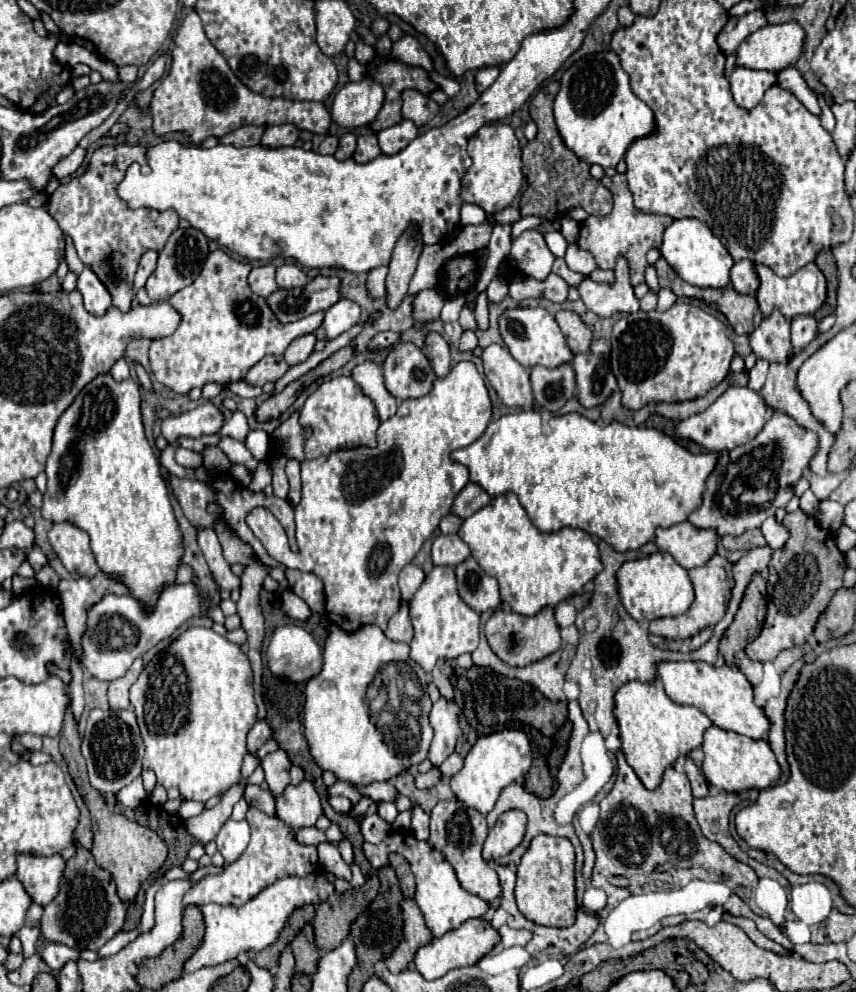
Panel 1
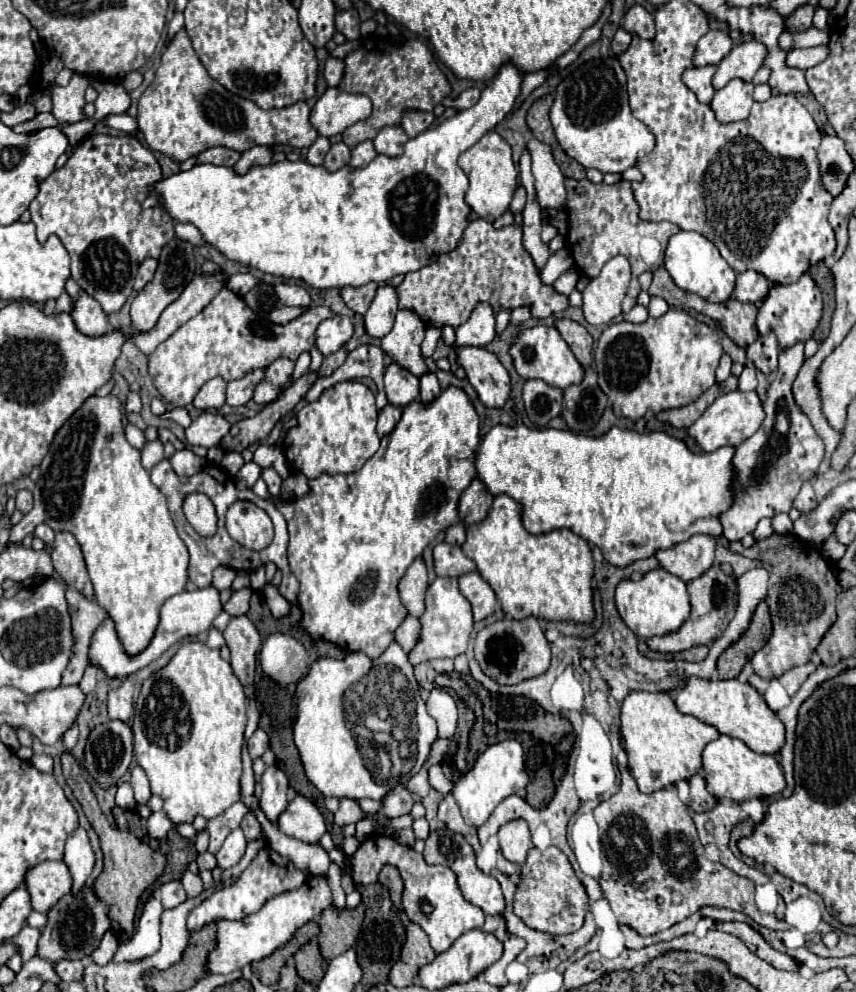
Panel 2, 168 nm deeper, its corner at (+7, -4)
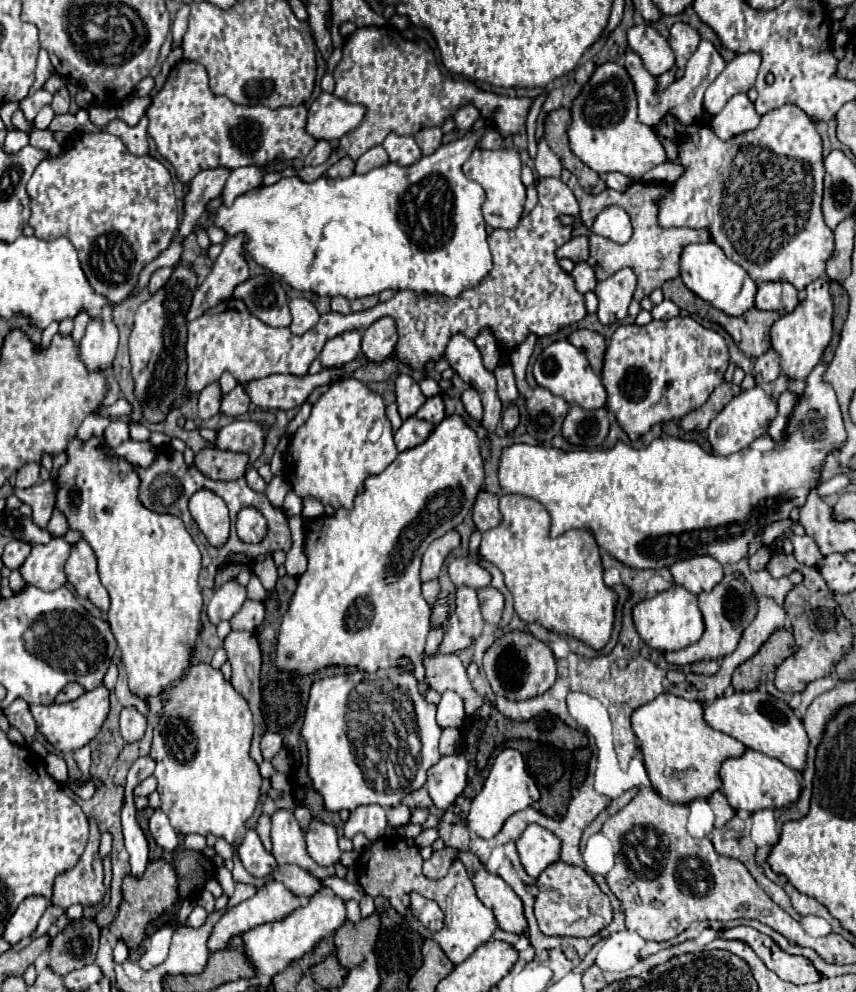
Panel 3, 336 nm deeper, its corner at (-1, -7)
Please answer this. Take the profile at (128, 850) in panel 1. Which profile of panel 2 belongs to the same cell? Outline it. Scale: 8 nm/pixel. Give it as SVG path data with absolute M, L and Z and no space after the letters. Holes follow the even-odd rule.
M70 751L62 753L62 769L64 769L68 787L72 789L74 797L82 805L84 815L88 817L90 825L94 827L96 835L100 837L100 845L102 845L102 853L104 853L104 867L102 867L102 873L98 875L98 879L94 881L94 891L110 907L110 919L114 923L118 923L120 929L130 933L132 925L134 925L134 917L136 917L138 899L154 883L154 879L162 875L166 857L162 853L158 853L158 859L156 859L156 851L148 843L142 843L142 839L138 839L132 831L122 831L108 823L108 819L104 817L104 813L100 811L100 807L96 803L96 797L94 797L90 785L86 783L84 775L82 775L80 763L76 761L76 757Z

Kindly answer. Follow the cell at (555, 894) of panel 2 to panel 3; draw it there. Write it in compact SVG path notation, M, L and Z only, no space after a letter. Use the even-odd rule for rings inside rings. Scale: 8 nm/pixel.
M554 862L538 876L536 886L540 894L536 896L534 914L540 930L548 936L594 936L612 922L612 906L608 896L580 866Z

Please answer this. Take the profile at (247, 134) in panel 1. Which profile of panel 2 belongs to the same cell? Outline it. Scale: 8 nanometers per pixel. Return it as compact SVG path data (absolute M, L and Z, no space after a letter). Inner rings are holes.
M212 147L198 155L198 161L210 161L214 165L236 165L238 159L240 159L240 153L228 147Z

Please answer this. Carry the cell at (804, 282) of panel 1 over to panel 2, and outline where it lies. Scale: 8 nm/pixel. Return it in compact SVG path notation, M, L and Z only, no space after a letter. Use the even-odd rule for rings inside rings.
M804 273L796 283L770 287L766 299L758 307L756 327L760 333L774 331L780 347L784 349L784 347L794 345L794 341L800 341L800 339L806 341L814 333L820 317L822 317L822 293L818 285L814 283L814 279L808 273Z

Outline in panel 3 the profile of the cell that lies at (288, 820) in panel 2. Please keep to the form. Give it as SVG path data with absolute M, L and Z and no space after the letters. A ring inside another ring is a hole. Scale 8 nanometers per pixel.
M316 818L310 822L310 832L306 832L306 846L310 856L320 864L320 866L330 866L340 858L340 848L338 848L338 836L336 828L330 824L322 824Z

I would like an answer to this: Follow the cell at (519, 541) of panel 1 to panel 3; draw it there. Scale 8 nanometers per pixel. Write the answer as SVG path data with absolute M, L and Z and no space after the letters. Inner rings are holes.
M520 494L500 496L500 514L502 514L500 524L482 534L480 554L484 556L486 562L492 562L502 570L506 588L514 596L516 614L526 624L538 622L554 634L566 634L568 638L584 642L594 650L602 650L610 640L614 628L614 610L616 610L618 594L612 588L608 588L602 580L604 570L594 536L588 530L570 530L558 538L550 538L548 510L534 498L520 496Z

